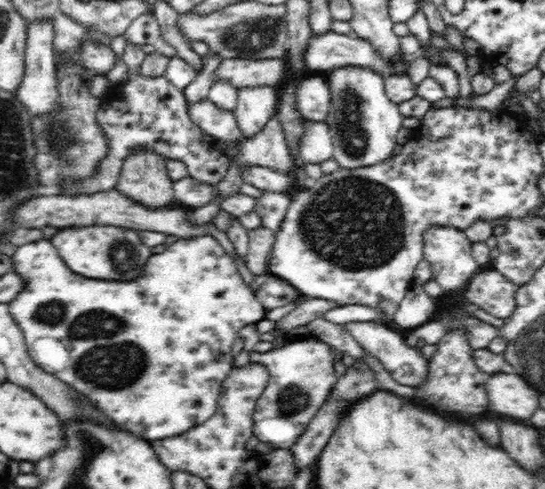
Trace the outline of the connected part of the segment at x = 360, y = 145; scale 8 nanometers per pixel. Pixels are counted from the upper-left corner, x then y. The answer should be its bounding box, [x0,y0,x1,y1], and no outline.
[325,65,403,169]

